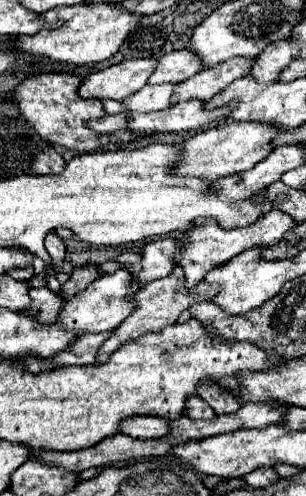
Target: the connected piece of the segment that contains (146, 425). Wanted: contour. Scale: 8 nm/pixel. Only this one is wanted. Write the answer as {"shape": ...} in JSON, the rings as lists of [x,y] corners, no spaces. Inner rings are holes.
{"shape":[[[135,416],[121,424],[119,432],[131,436],[131,438],[159,438],[169,432],[169,424],[165,418],[157,416]]]}

